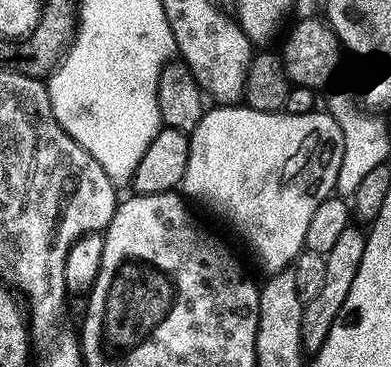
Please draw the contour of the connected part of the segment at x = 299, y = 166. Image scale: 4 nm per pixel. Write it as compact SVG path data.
M216 104L211 108L205 109L202 120L190 131L190 137L188 139L188 159L186 160L186 170L182 183L183 193L193 203L196 201L201 202L204 206L212 206L213 212L218 217L225 218L244 237L245 244L256 253L257 260L265 266L265 271L268 272L287 270L295 263L296 258L300 255L300 251L305 249L304 241L306 240L306 228L310 225L310 216L314 216L314 211L318 209L318 204L322 204L322 200L333 197L336 188L338 168L342 164L342 156L344 155L342 128L336 123L336 119L332 117L331 113L318 113L287 114L285 112L254 110L247 104L233 104L231 106Z

